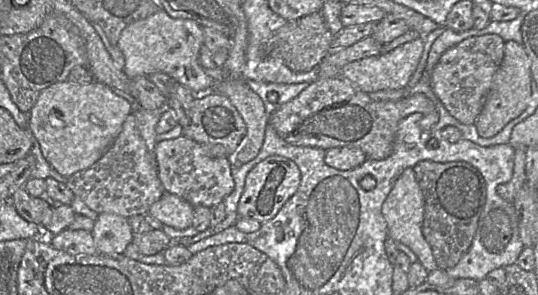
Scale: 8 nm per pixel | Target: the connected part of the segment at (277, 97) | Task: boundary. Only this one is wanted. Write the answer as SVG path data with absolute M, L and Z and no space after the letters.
M246 80L250 88L262 99L268 115L274 112L282 104L297 97L308 83L277 84Z

